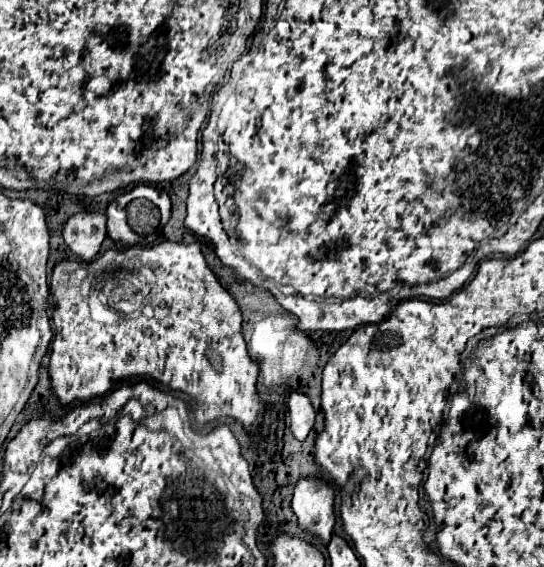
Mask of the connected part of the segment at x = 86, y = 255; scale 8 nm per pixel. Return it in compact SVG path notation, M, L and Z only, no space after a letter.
M76 213L68 217L62 229L66 245L84 261L92 261L106 237L106 217L102 213Z

